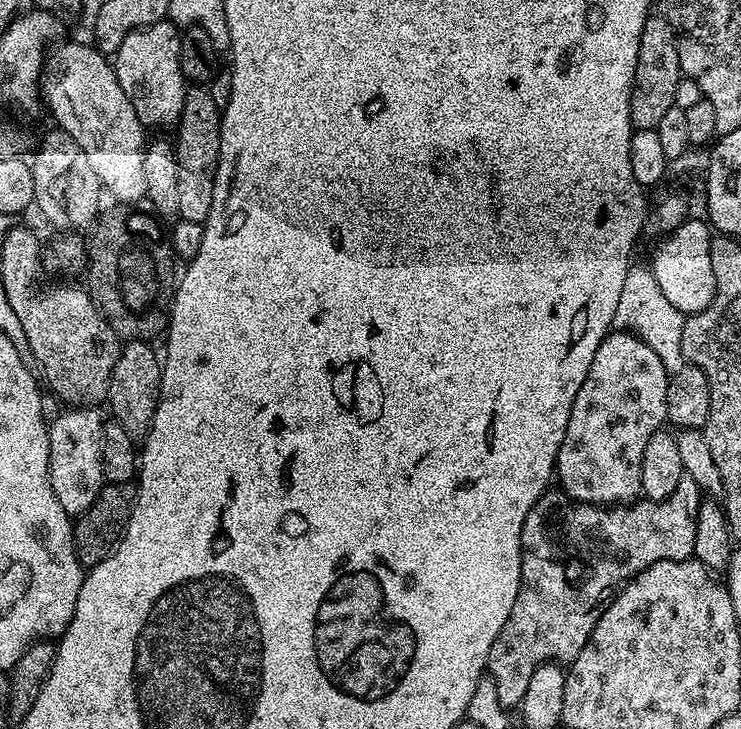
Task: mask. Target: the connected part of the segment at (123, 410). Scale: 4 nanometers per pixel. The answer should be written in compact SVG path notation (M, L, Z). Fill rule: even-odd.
M142 340L125 343L121 347L119 358L114 362L114 374L110 374L107 403L112 404L111 419L118 421L122 430L126 430L126 434L133 438L147 436L160 401L162 360L157 349L155 352L152 347L151 343Z

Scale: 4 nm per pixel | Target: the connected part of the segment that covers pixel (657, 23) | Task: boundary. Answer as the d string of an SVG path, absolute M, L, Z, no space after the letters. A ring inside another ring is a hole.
M659 14L649 15L648 20L642 26L632 93L630 94L630 102L626 106L627 111L632 111L631 127L633 129L655 129L658 122L662 122L666 110L676 107L674 94L681 75L676 31L670 26L670 22L666 22L664 16Z

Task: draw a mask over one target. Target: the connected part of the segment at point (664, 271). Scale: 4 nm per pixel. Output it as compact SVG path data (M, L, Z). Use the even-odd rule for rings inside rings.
M685 219L684 223L671 229L664 240L656 248L652 256L650 269L658 289L662 290L667 301L685 314L701 312L714 302L716 283L714 282L714 266L710 266L710 246L713 229L703 219Z

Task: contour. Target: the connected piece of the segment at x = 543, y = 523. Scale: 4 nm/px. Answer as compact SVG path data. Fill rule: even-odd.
M686 475L678 482L678 490L674 490L674 494L670 494L670 498L666 498L665 500L654 501L640 498L635 502L629 503L627 506L604 507L599 504L577 504L576 501L568 499L563 491L549 490L538 498L538 502L534 502L530 514L526 514L526 518L522 524L522 534L520 535L520 589L518 590L518 598L514 602L514 610L510 610L510 618L506 618L506 626L498 634L498 638L490 650L486 669L487 675L496 683L498 702L505 710L519 709L522 698L526 694L526 688L530 686L530 678L533 677L534 670L538 670L543 664L551 664L553 662L561 666L571 664L572 659L588 645L588 640L592 637L592 631L598 622L598 618L602 618L602 614L606 611L609 604L611 604L612 599L615 598L616 593L629 580L634 579L642 570L654 566L654 562L687 560L692 556L692 551L694 550L694 530L696 529L696 511L700 508L701 503L702 493L700 487L694 482L694 478Z

